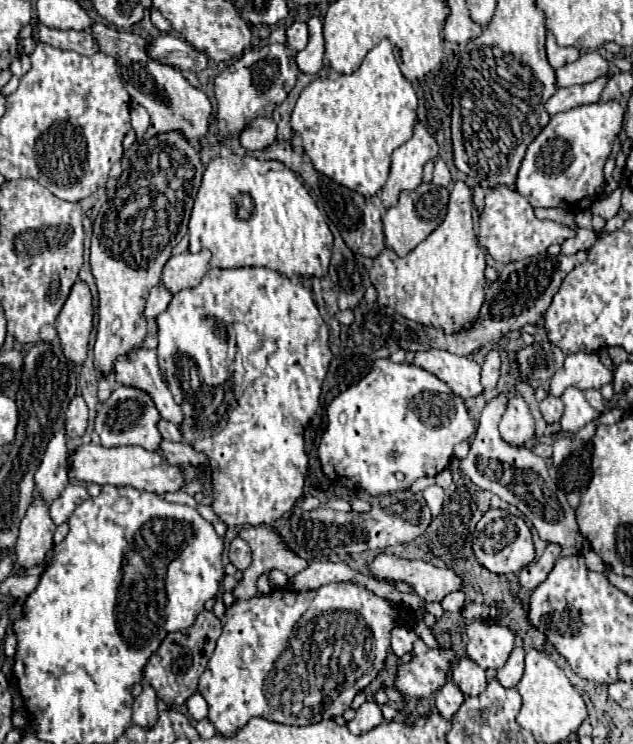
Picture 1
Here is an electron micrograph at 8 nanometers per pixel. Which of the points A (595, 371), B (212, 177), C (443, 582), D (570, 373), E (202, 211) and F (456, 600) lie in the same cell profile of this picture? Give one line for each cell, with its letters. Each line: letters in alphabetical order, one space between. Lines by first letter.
A D
B E
C
F

